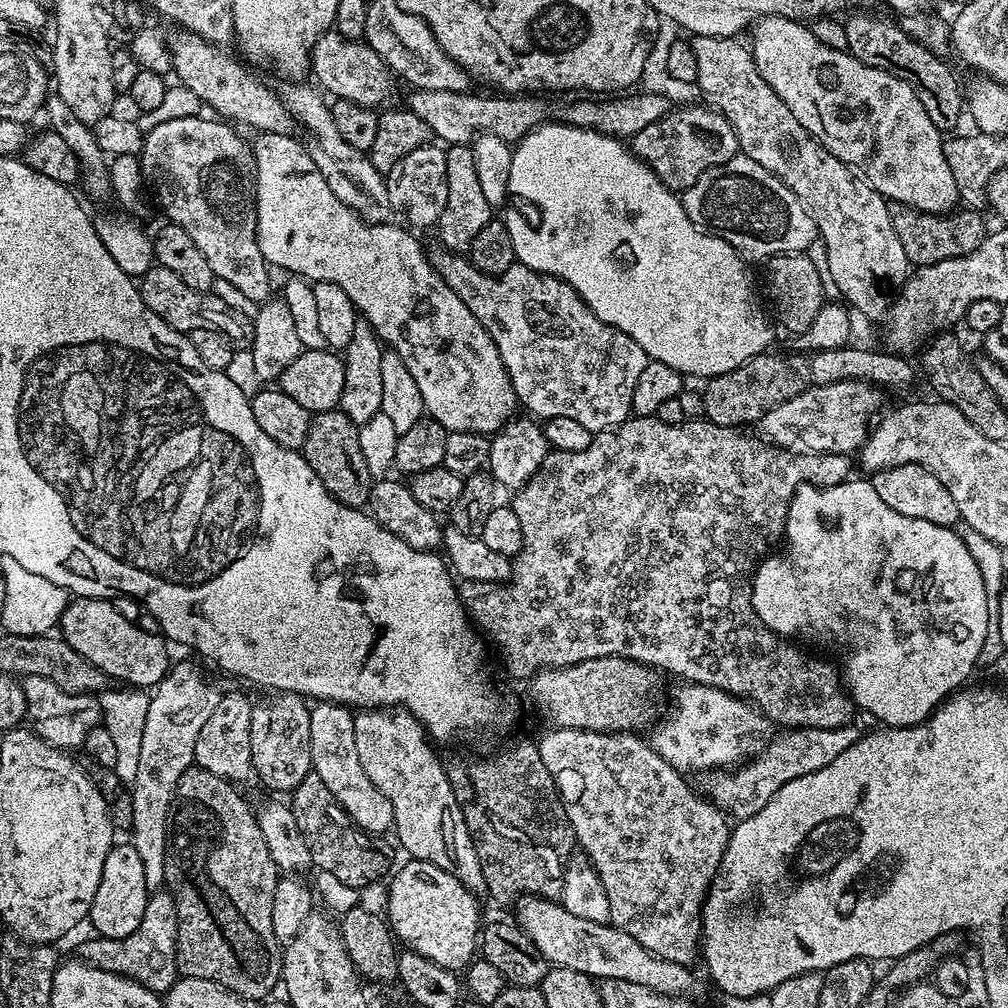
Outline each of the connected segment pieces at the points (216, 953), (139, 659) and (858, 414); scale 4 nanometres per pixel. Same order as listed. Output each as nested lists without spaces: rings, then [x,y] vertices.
[[[195,766],[186,770],[182,778],[178,778],[176,793],[172,799],[172,815],[170,817],[170,839],[166,866],[164,867],[164,883],[167,891],[172,893],[178,906],[178,942],[176,943],[176,971],[181,977],[209,979],[227,991],[233,992],[245,1002],[260,1000],[271,994],[282,980],[282,946],[278,938],[274,938],[274,890],[278,879],[278,869],[270,858],[270,850],[266,848],[266,838],[262,838],[262,830],[257,813],[240,797],[240,792],[231,780],[223,780],[218,774],[210,774],[210,770],[202,770]]]
[[[73,599],[60,619],[59,635],[67,644],[74,646],[86,662],[98,666],[98,670],[105,672],[113,681],[141,690],[155,689],[170,667],[169,645],[163,635],[147,632],[134,621],[127,620],[116,606],[110,600]]]
[[[847,380],[846,382],[809,385],[794,398],[780,403],[764,415],[759,421],[762,428],[761,435],[775,447],[784,451],[800,453],[842,453],[849,455],[859,451],[861,445],[867,439],[872,421],[870,416],[875,417],[882,409],[885,393],[876,387],[861,380]]]

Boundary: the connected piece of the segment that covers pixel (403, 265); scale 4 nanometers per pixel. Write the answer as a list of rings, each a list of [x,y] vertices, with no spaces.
[[[266,132],[256,138],[256,229],[258,250],[262,250],[264,261],[273,269],[285,268],[296,278],[342,286],[349,305],[355,311],[357,308],[381,341],[406,362],[406,370],[410,370],[418,385],[418,394],[422,394],[425,413],[448,433],[495,434],[500,425],[513,419],[518,401],[494,338],[470,314],[466,302],[432,269],[429,253],[411,236],[413,233],[407,227],[399,228],[396,222],[367,224],[350,206],[340,202],[334,190],[326,186],[326,178],[314,166],[307,147],[301,141],[299,144],[295,135]]]

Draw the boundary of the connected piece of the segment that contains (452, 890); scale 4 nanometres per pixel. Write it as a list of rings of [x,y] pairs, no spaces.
[[[409,859],[391,877],[392,885],[388,888],[388,912],[386,919],[393,936],[407,951],[422,954],[430,962],[434,962],[443,968],[464,970],[472,964],[478,952],[478,937],[482,931],[482,919],[480,920],[480,904],[477,893],[472,892],[454,874],[446,870],[438,870],[430,862]]]

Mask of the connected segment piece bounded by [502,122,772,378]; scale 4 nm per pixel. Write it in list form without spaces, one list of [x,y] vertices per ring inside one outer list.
[[[545,122],[539,128],[532,129],[528,135],[523,136],[513,147],[508,195],[513,201],[525,200],[530,207],[536,208],[537,214],[540,215],[540,221],[532,225],[526,217],[519,216],[516,212],[505,211],[503,213],[502,219],[504,225],[510,230],[510,242],[514,242],[514,254],[517,261],[526,265],[530,270],[547,276],[557,276],[560,280],[566,281],[584,299],[586,306],[590,306],[590,310],[599,320],[634,338],[634,342],[642,346],[649,360],[662,362],[678,370],[685,378],[691,378],[691,376],[711,378],[726,374],[742,366],[750,358],[769,351],[768,343],[772,340],[772,328],[768,325],[769,313],[762,300],[762,305],[760,305],[760,300],[756,297],[755,290],[752,289],[752,280],[748,277],[747,266],[749,265],[745,257],[736,252],[734,246],[730,246],[730,242],[704,231],[703,228],[697,228],[694,222],[690,222],[684,209],[683,199],[655,176],[649,164],[645,164],[637,156],[633,156],[631,151],[626,150],[623,139],[596,132],[593,128],[575,128],[559,122]]]

